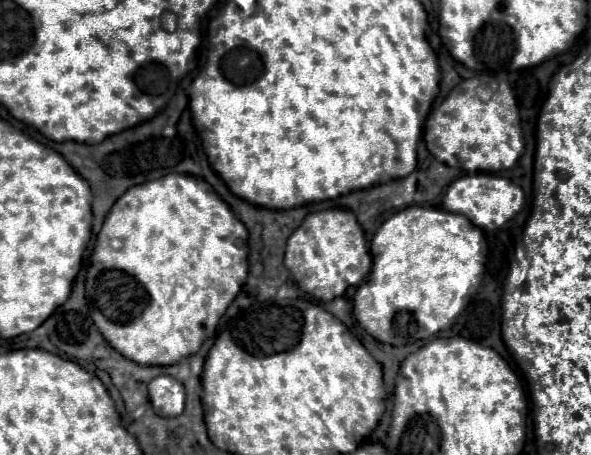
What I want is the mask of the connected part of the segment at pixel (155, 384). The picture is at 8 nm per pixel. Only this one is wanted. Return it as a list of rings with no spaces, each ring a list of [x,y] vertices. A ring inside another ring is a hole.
[[[160,375],[148,383],[148,395],[154,411],[162,417],[176,417],[184,411],[184,387],[170,375]]]

